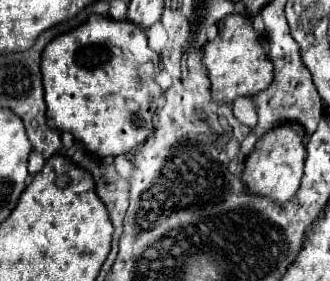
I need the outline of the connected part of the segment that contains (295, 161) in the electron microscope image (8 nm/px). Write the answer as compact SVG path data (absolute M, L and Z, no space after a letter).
M291 122L273 126L257 140L253 152L247 156L245 174L243 174L245 186L255 196L269 196L277 202L285 202L293 198L293 194L299 188L301 176L303 176L303 162L305 162L303 132L297 130Z

